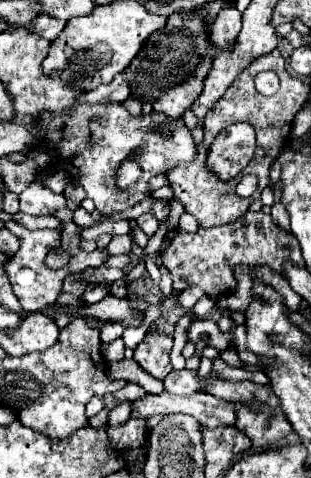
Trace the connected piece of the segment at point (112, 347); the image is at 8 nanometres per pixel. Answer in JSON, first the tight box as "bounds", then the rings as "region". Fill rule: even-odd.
{"bounds":[102,338,124,362],"region":[[[122,338],[110,342],[110,344],[102,344],[102,356],[112,362],[112,360],[122,360],[124,358],[124,342]]]}

